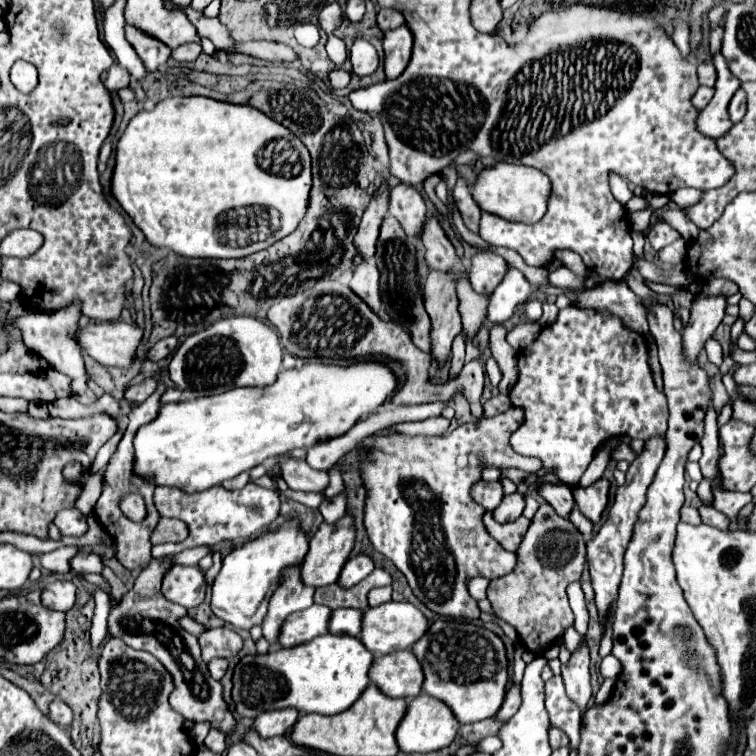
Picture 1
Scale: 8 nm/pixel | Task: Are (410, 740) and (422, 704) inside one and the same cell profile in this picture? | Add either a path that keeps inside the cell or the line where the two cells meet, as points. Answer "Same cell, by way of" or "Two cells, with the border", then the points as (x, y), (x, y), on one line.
Same cell, by way of (417, 731)

